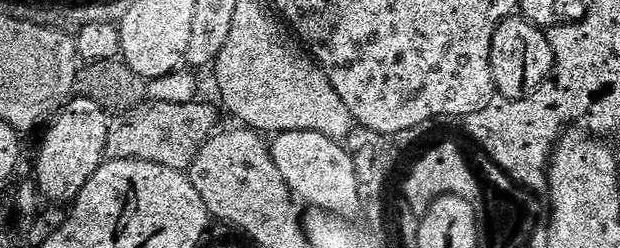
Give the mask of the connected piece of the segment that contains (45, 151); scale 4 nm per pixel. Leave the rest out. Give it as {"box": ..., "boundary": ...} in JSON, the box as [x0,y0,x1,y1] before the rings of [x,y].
{"box":[33,97,108,204],"boundary":[[[75,97],[64,103],[63,110],[54,116],[53,122],[46,128],[47,136],[44,137],[43,144],[39,147],[39,156],[35,159],[33,179],[44,200],[52,199],[55,203],[70,204],[79,196],[81,189],[85,189],[89,177],[93,177],[93,173],[97,173],[97,169],[105,162],[108,122],[108,112],[103,111],[101,105],[97,105],[93,101]]]}

